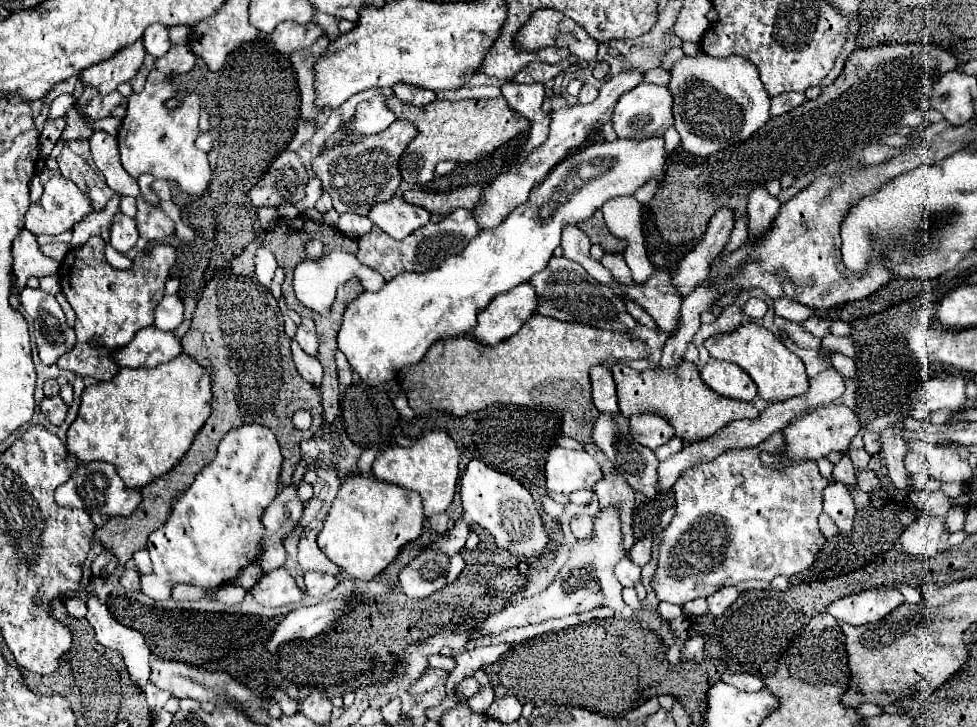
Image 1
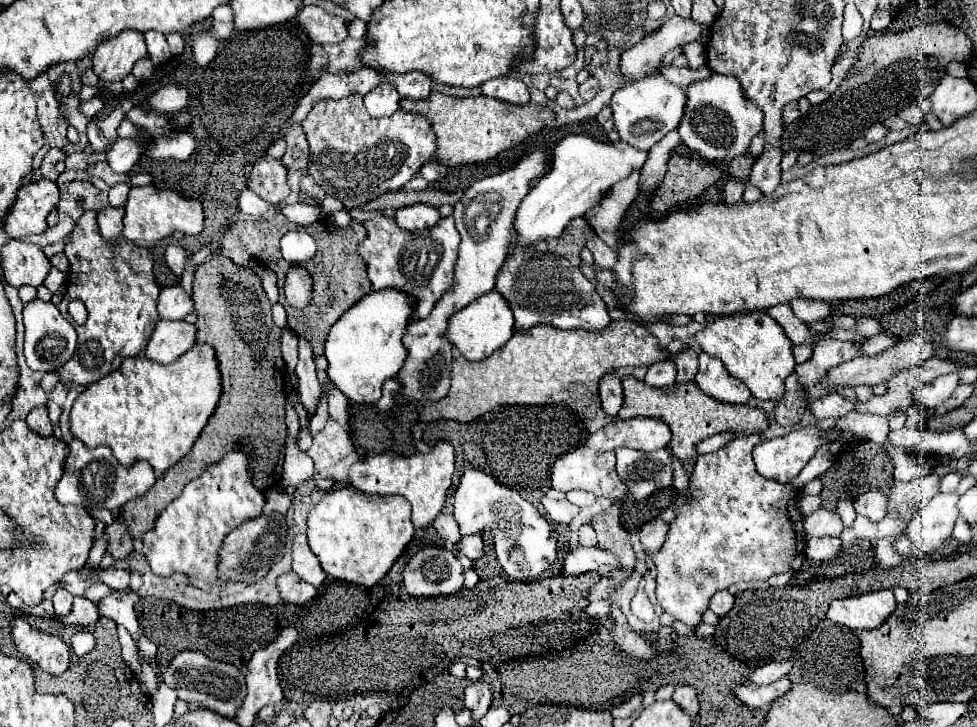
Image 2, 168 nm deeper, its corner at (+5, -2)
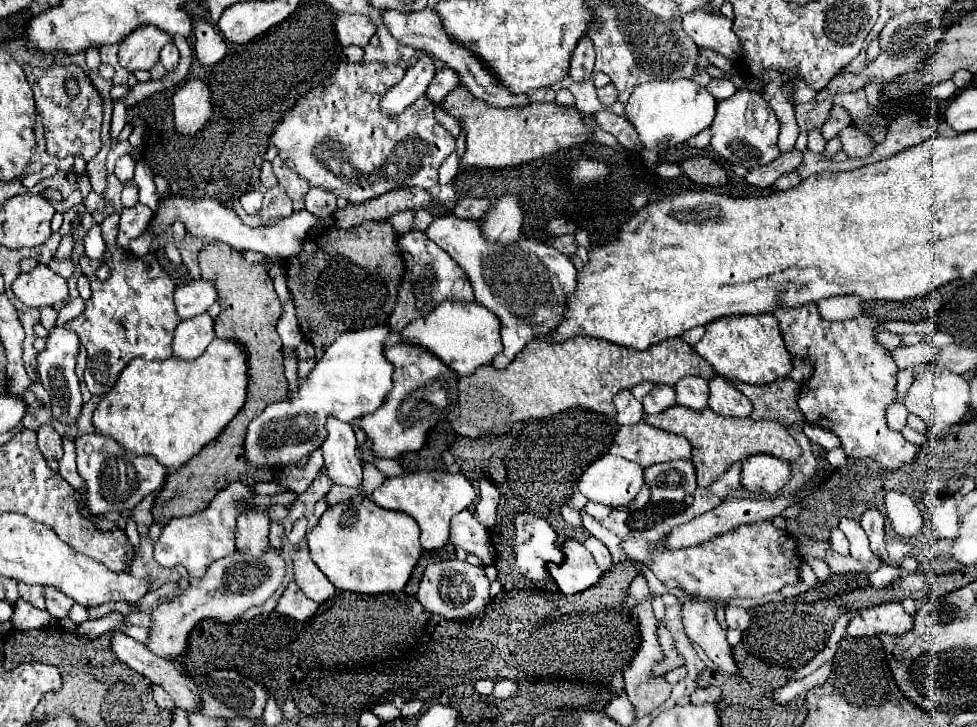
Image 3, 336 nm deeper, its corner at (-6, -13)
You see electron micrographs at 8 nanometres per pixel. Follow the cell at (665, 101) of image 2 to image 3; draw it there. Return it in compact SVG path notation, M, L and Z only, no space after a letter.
M690 79L680 81L650 81L638 85L628 103L626 117L638 131L638 139L644 149L640 151L666 151L672 149L686 139L698 135L702 129L710 127L712 117L716 113L716 99L700 85Z

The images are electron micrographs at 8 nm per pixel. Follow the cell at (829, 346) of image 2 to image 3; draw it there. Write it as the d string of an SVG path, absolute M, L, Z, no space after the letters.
M804 305L804 309L776 309L774 317L780 321L786 347L798 357L814 361L814 373L802 385L798 397L806 421L836 433L848 457L874 457L889 471L910 463L918 453L918 445L908 443L902 433L890 431L884 417L884 409L894 403L898 367L890 353L874 339L878 321L870 317L856 317L842 323L824 321L816 305Z

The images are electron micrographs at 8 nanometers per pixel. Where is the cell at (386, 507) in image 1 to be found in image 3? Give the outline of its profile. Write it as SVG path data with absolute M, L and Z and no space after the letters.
M354 497L338 505L330 505L324 511L318 525L308 533L308 547L310 547L312 561L320 567L320 571L330 579L334 587L344 591L354 591L354 593L366 593L366 595L400 593L408 583L410 573L422 555L418 537L420 537L420 529L408 513L382 509L374 505L374 501L368 497L358 497L358 499Z

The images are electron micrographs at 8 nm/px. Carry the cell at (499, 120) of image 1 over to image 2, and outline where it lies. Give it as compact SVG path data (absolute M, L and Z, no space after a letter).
M431 92L425 100L403 98L401 108L409 112L425 114L437 134L437 150L435 156L445 166L459 166L459 164L475 164L495 158L499 152L509 150L521 144L531 134L537 134L547 124L555 122L555 112L549 106L541 104L507 104L503 100L487 98L487 96L467 96L455 98L441 92Z

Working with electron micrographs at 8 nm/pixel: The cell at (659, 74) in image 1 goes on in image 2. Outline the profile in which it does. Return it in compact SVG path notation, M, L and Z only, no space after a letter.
M665 66L665 68L661 70L661 74L663 74L669 82L673 82L673 84L677 84L677 86L681 86L681 88L687 88L691 82L699 82L699 80L709 78L709 76L711 76L711 70L709 70L709 66L699 66L699 68L675 68L675 66Z

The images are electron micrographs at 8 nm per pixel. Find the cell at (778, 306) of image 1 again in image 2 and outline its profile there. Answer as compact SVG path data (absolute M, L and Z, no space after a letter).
M793 298L793 302L789 302L795 316L807 324L815 322L815 320L823 320L831 314L831 304L829 302L813 302L809 298Z

